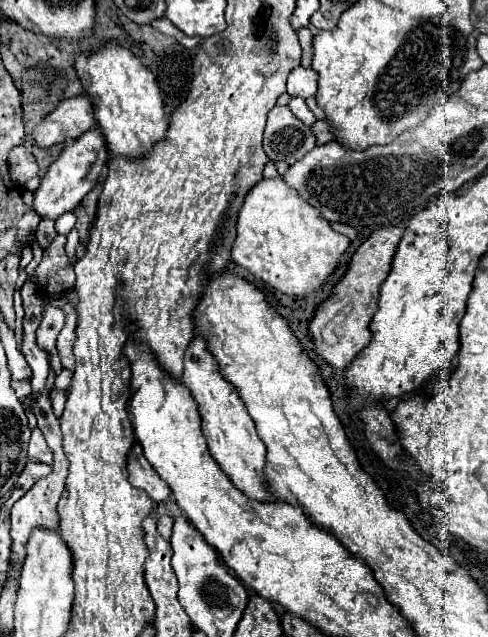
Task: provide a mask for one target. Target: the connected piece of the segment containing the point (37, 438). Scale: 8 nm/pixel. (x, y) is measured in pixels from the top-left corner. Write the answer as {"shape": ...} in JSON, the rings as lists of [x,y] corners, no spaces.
{"shape":[[[36,428],[32,430],[32,438],[30,438],[30,446],[28,446],[28,456],[36,458],[44,464],[52,464],[52,450],[48,448],[42,432]]]}

